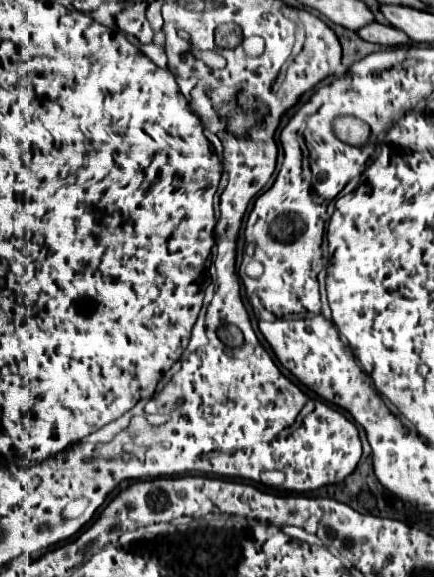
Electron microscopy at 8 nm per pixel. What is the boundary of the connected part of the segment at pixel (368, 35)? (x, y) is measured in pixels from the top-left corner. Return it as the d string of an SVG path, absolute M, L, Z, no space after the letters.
M375 21L365 25L365 29L359 29L357 35L365 41L379 43L379 45L405 45L405 43L409 43L409 37L403 31L399 31L391 25L375 23Z

